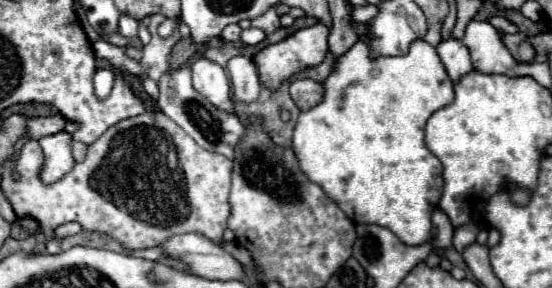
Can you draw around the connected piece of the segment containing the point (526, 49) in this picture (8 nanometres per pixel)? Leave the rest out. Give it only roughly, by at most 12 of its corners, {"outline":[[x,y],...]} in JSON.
{"outline":[[529,42],[519,44],[519,62],[531,64],[535,48]]}

